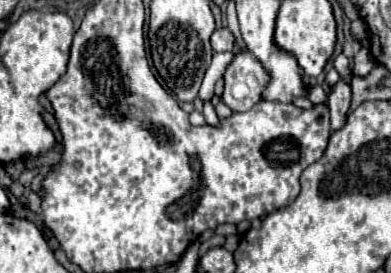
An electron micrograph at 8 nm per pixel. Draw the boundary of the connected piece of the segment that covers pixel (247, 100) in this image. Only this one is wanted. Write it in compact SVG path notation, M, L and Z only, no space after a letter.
M238 50L230 66L226 68L224 80L226 86L222 102L234 112L246 112L260 102L262 92L266 90L272 78L248 50Z

